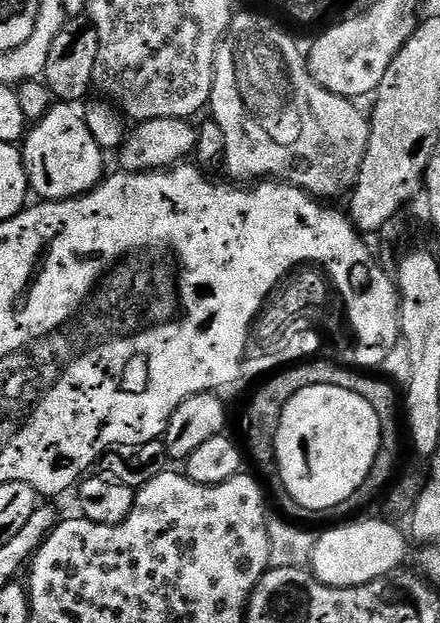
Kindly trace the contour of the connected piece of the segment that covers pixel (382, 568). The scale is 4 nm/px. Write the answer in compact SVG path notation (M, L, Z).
M384 519L341 522L316 537L311 571L319 582L332 588L357 588L400 569L405 560L405 536L398 525Z

